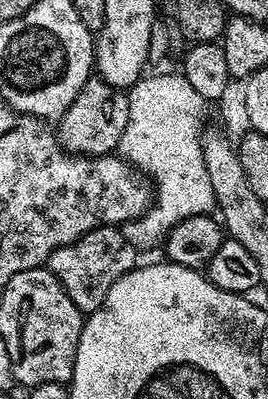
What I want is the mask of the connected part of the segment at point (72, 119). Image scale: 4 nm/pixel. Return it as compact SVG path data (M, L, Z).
M91 76L84 83L80 95L68 107L66 114L57 122L56 136L63 149L80 157L104 157L113 154L128 124L129 99L123 90L117 89L103 77Z

